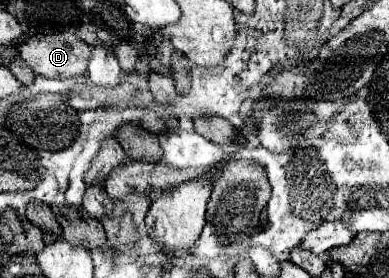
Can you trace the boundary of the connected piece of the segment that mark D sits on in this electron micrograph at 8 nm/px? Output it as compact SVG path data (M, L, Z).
M62 32L56 36L44 36L40 40L24 40L18 46L20 56L24 62L40 76L46 78L74 78L88 74L88 60L90 60L90 46L76 38L70 32Z

